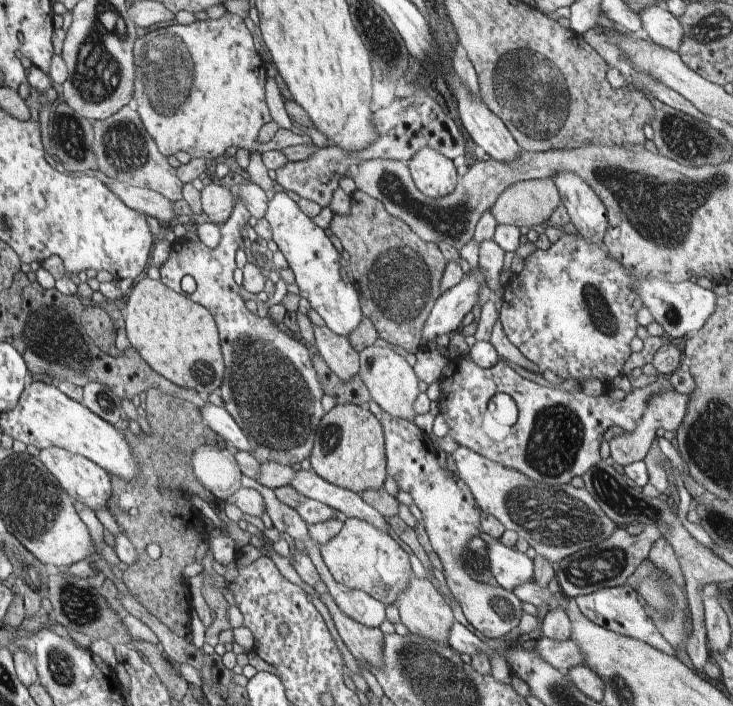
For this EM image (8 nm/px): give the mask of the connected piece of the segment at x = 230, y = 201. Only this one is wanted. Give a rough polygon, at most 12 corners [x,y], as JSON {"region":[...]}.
{"region":[[220,184],[200,192],[203,213],[222,225],[231,218],[234,196]]}

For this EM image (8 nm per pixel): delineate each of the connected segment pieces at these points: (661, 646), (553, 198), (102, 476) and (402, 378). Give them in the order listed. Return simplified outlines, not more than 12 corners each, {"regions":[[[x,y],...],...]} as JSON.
{"regions":[[[600,588],[574,600],[597,626],[676,657],[636,590]],[[552,179],[502,190],[490,214],[497,225],[548,223],[561,195]],[[59,447],[39,460],[58,486],[98,514],[112,496],[109,474]],[[392,347],[359,353],[359,374],[384,413],[414,421],[418,376]]]}

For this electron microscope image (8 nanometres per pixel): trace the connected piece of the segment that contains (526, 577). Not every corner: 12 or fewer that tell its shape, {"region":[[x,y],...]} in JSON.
{"region":[[496,542],[486,543],[497,585],[513,592],[533,582],[533,560]]}

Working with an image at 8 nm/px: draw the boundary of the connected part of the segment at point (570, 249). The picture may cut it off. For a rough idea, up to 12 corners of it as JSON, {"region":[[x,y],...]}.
{"region":[[566,233],[502,287],[506,337],[541,373],[620,376],[634,277]]}

